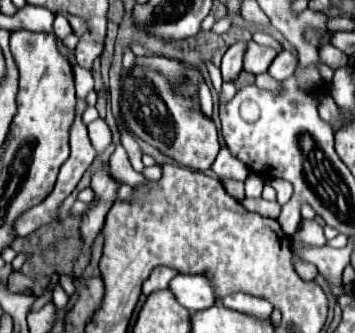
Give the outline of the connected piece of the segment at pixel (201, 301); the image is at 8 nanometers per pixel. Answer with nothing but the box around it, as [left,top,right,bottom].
[169,275,217,313]

